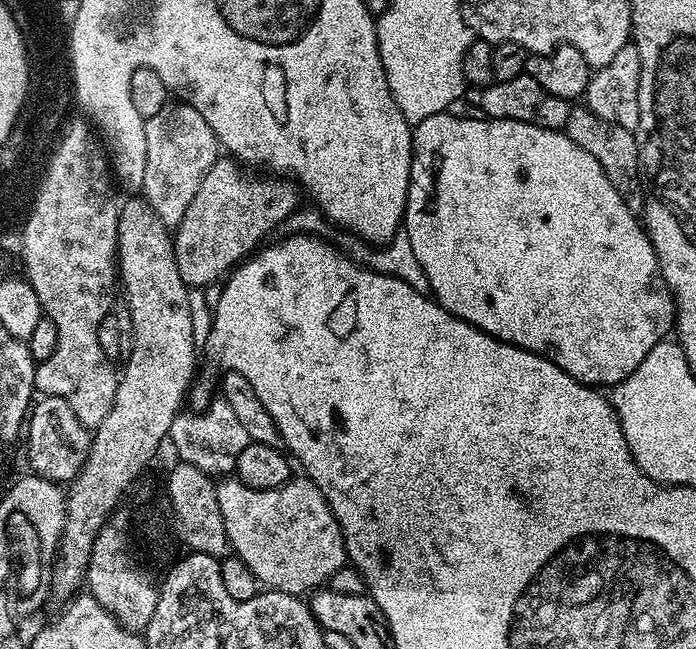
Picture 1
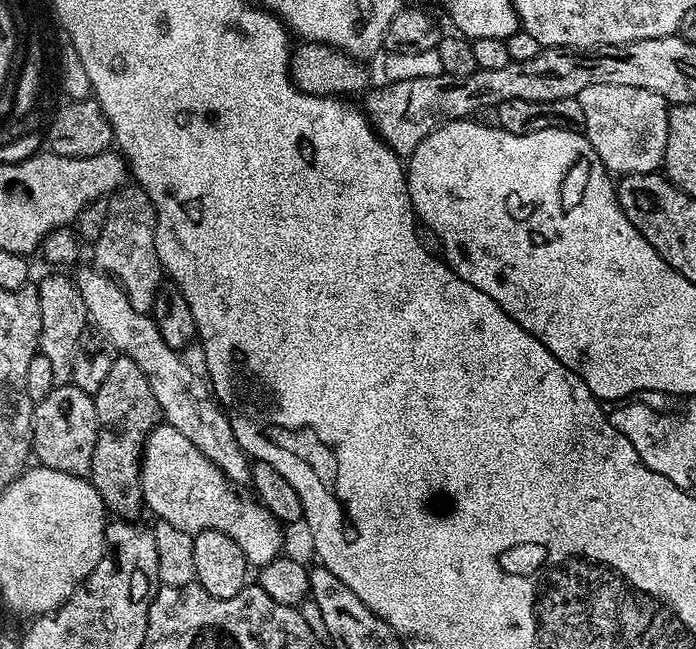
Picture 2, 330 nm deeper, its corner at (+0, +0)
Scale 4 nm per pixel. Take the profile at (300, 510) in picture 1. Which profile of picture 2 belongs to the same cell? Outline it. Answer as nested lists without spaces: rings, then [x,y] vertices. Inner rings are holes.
[[[161,422],[148,435],[148,440],[144,444],[144,455],[140,461],[140,485],[144,491],[147,511],[152,511],[153,517],[170,522],[193,534],[202,530],[222,530],[222,534],[230,534],[230,538],[234,538],[234,542],[242,546],[242,554],[246,554],[253,569],[259,570],[281,555],[280,547],[284,544],[285,529],[280,521],[275,520],[255,499],[247,500],[246,497],[239,496],[232,489],[235,488],[233,481],[225,478],[222,470],[218,470],[218,466],[214,466],[214,462],[210,462],[210,458],[206,458],[206,454],[198,450],[198,446],[193,446],[183,434],[178,434],[174,426]]]

